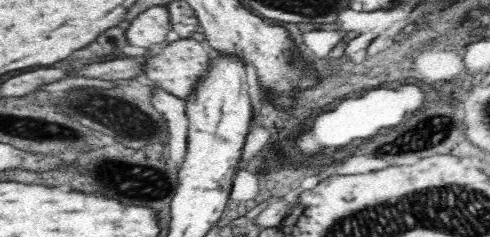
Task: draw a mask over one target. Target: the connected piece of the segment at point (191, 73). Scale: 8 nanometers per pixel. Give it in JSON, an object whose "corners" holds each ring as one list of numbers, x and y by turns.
{"corners":[[179,38,178,41,172,41,172,43,162,47,160,52,156,52,158,55,154,55,154,57,150,55,150,59,144,63,143,72,160,89,165,89,168,93,180,99,186,99,190,95,192,87,198,83,208,70,211,59,210,55,206,53,207,50,193,38]]}

